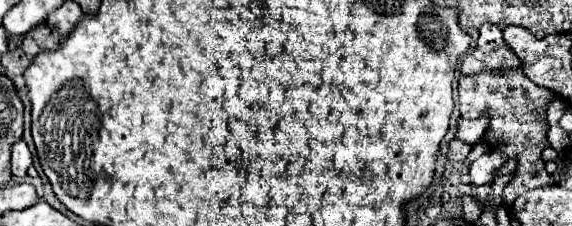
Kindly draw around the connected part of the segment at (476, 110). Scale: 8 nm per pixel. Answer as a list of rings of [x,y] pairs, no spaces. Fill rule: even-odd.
[[[509,70],[509,72],[481,72],[481,74],[471,76],[471,78],[467,78],[467,76],[459,78],[459,112],[461,112],[461,116],[469,118],[469,120],[475,120],[483,112],[489,112],[489,126],[483,134],[483,142],[489,146],[489,150],[497,150],[497,152],[505,154],[507,158],[517,160],[517,170],[515,170],[511,182],[505,186],[505,192],[503,192],[503,206],[511,206],[519,194],[523,194],[525,190],[531,190],[531,188],[525,188],[523,178],[525,176],[529,178],[529,160],[541,160],[543,162],[541,152],[549,146],[547,139],[549,124],[545,119],[547,117],[547,104],[549,104],[551,96],[555,96],[551,90],[531,82],[519,70],[517,72],[515,70]]]

